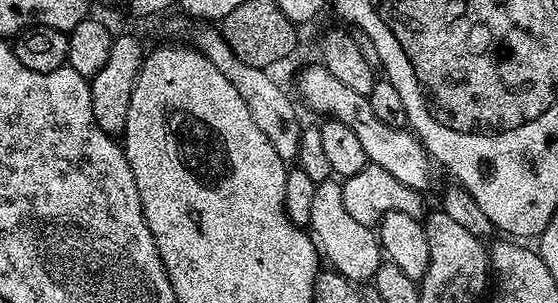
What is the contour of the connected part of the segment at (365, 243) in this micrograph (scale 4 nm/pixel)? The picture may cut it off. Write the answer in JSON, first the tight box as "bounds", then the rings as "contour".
{"bounds":[308,179,383,283],"contour":[[[330,179],[318,185],[315,191],[315,200],[311,206],[311,219],[308,228],[319,246],[322,258],[329,260],[328,268],[332,272],[343,275],[354,283],[372,282],[373,276],[383,260],[383,250],[378,234],[372,228],[357,222],[343,207],[343,191],[341,181]]]}

